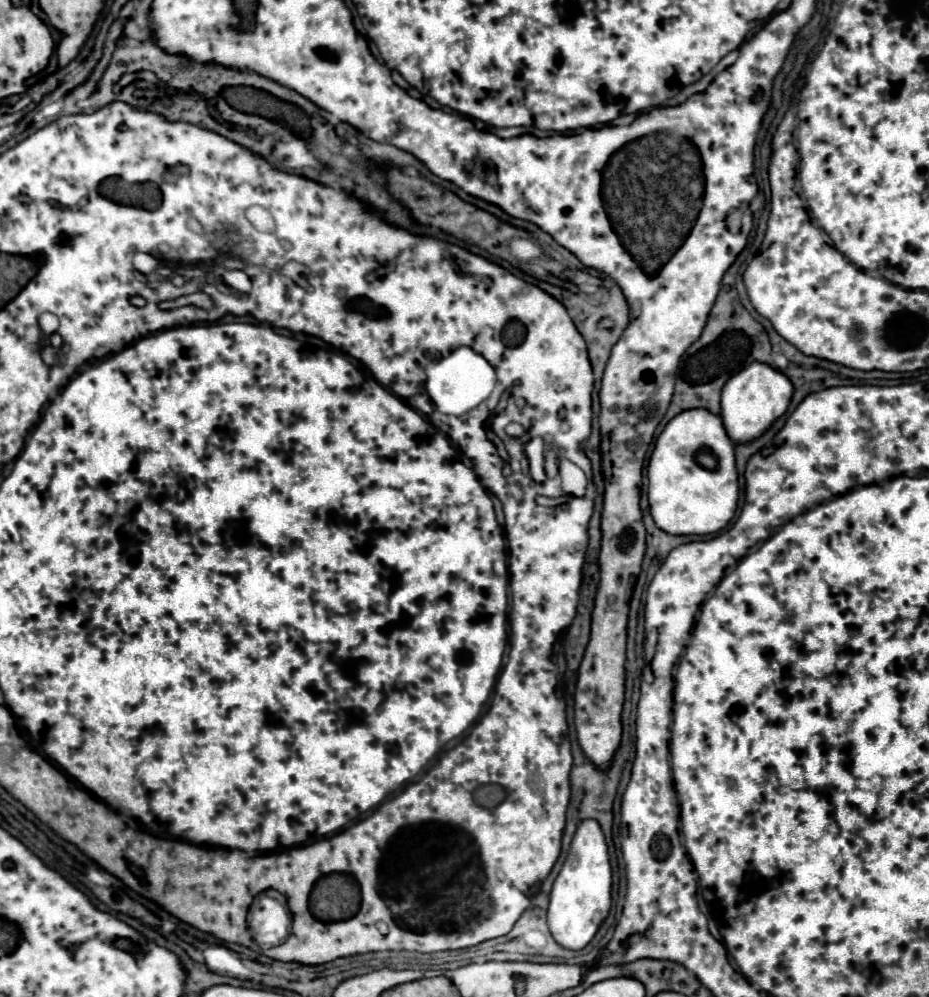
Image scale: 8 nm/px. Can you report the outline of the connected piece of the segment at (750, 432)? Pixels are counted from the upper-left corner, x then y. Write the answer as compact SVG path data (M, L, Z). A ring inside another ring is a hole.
M755 362L743 368L743 372L737 372L725 384L721 394L721 418L729 438L739 444L739 442L749 442L761 436L779 416L787 412L791 396L793 396L791 380L783 372L767 364Z

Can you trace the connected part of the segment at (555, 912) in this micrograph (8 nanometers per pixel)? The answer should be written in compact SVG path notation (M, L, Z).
M581 820L571 840L567 860L559 876L555 878L549 896L547 908L549 930L557 944L561 944L563 948L581 950L591 942L601 922L607 918L609 906L611 906L611 864L603 830L599 828L599 824L595 824L595 820Z

